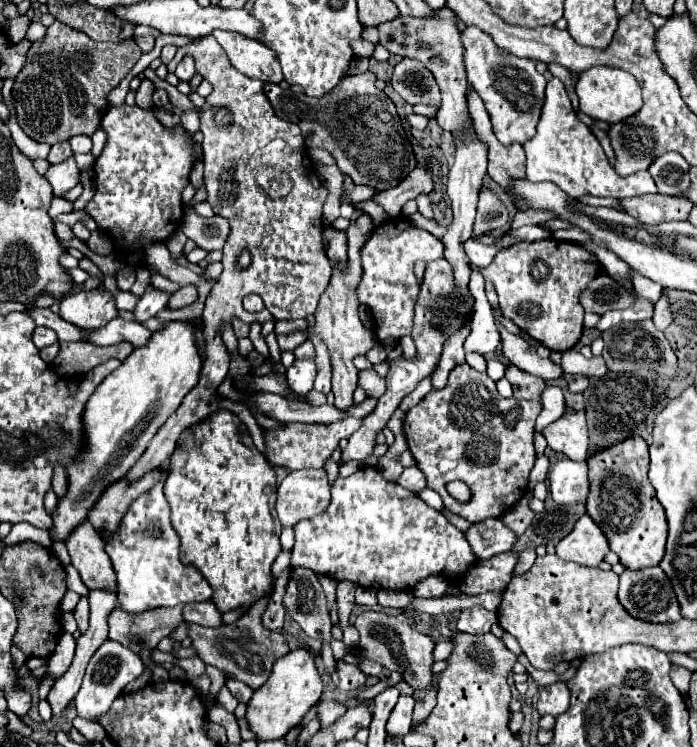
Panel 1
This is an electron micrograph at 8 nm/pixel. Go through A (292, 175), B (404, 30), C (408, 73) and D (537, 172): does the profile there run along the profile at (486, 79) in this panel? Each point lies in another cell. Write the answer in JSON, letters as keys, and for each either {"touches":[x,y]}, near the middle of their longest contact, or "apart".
{"A":"apart","B":{"touches":[463,60]},"C":"apart","D":{"touches":[539,115]}}

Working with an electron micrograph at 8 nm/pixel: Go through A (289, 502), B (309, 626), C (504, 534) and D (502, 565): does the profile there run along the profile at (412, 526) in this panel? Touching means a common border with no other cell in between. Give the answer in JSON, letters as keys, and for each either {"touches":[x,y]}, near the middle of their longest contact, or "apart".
{"A":{"touches":[320,514]},"B":{"touches":[305,567]},"C":{"touches":[471,547]},"D":{"touches":[467,571]}}

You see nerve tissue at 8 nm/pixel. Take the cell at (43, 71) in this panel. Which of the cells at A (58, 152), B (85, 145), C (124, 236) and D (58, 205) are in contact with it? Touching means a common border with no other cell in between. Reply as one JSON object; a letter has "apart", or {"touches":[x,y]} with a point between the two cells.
{"A":{"touches":[59,141]},"B":{"touches":[79,134]},"C":{"touches":[102,117]},"D":"apart"}

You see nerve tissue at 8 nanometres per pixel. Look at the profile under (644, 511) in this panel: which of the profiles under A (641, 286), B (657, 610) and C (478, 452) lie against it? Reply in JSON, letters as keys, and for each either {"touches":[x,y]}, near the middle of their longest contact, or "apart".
{"A":"apart","B":{"touches":[643,567]},"C":"apart"}

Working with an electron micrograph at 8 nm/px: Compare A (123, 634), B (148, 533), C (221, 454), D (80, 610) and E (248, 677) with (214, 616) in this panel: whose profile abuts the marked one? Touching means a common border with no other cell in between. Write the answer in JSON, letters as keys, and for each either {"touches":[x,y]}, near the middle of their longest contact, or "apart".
{"A":{"touches":[182,613]},"B":{"touches":[196,602]},"C":{"touches":[216,606]},"D":"apart","E":{"touches":[207,626]}}

